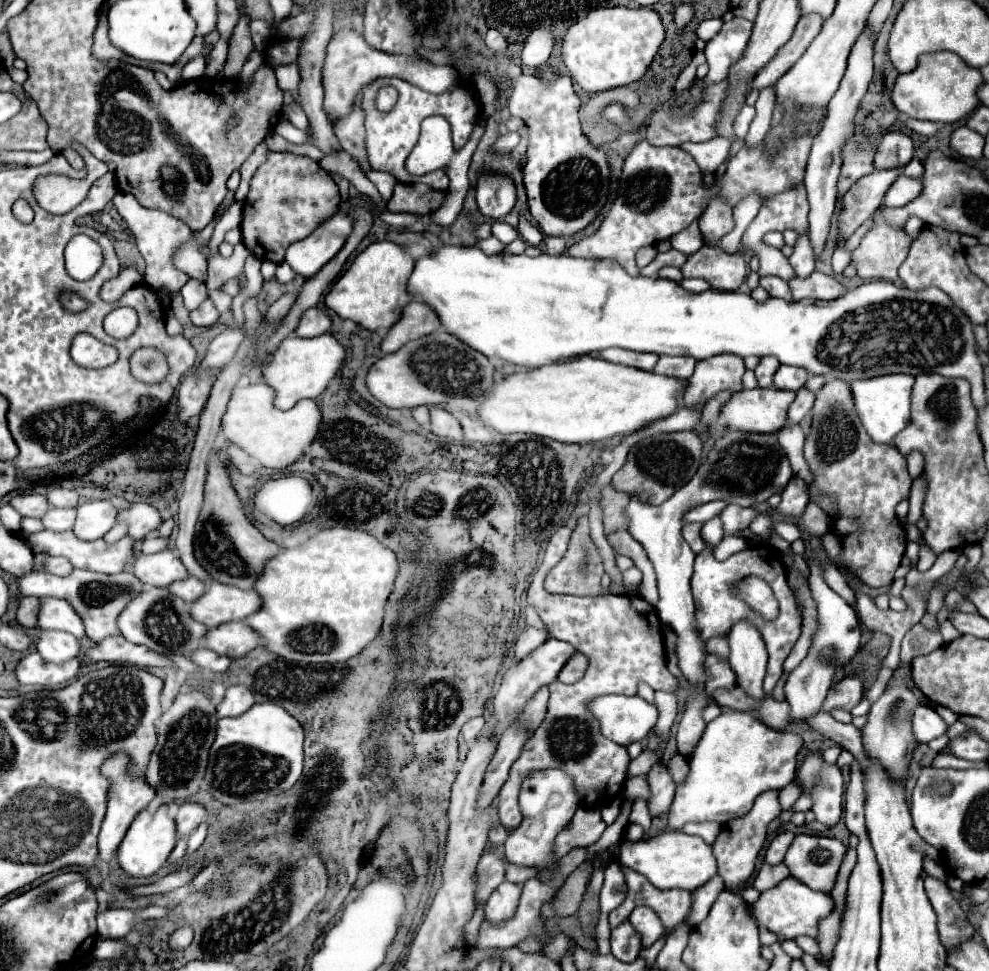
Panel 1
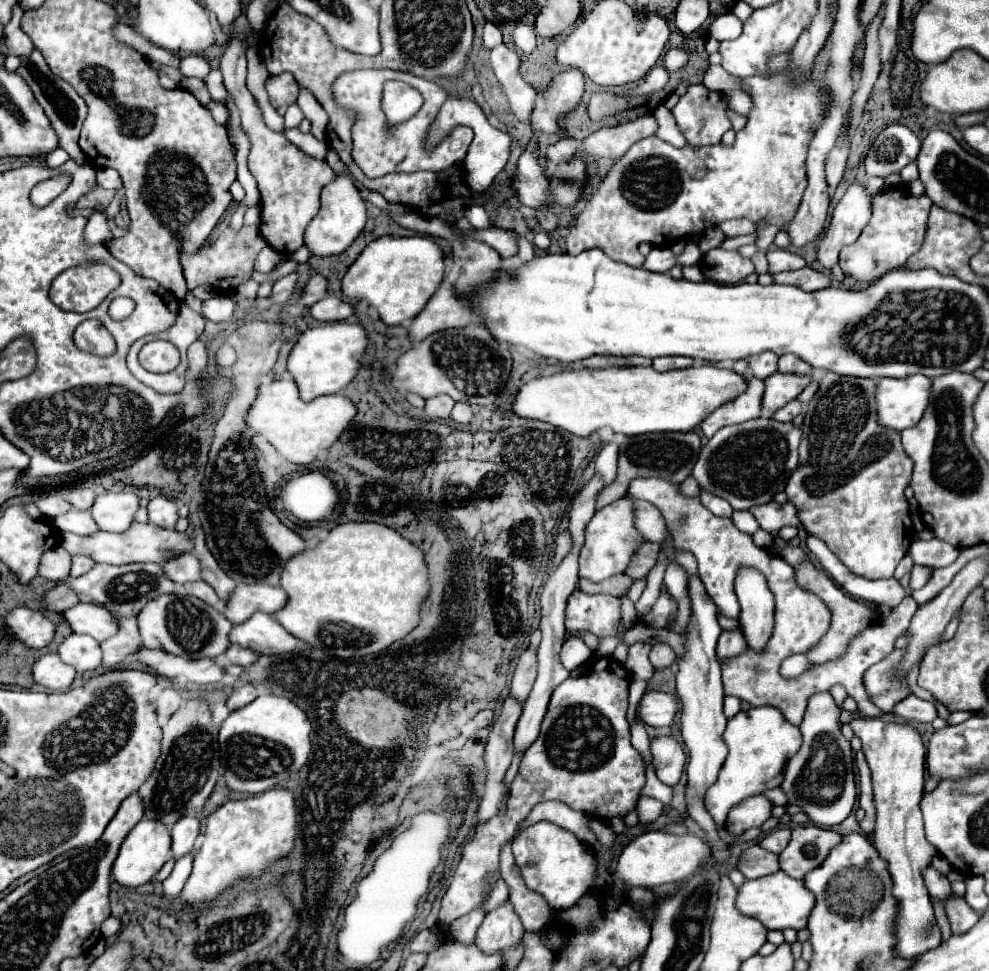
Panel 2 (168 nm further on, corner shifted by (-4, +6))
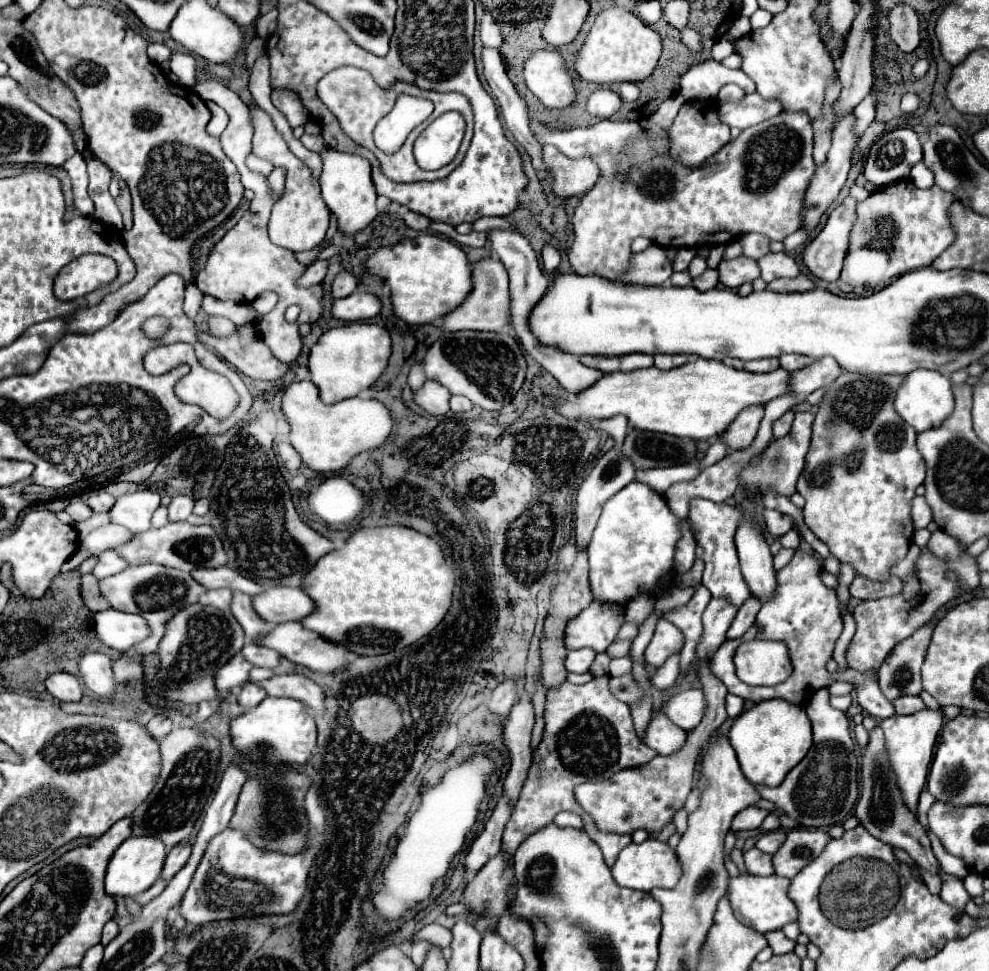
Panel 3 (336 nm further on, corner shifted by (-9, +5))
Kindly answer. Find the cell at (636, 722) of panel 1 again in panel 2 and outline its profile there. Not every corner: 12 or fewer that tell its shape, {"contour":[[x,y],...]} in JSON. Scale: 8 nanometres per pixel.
{"contour":[[648,692],[638,718],[648,726],[672,726],[678,700],[670,692]]}

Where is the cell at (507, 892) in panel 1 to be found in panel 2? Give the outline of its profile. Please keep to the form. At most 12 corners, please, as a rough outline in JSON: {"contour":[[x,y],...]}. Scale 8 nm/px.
{"contour":[[512,904],[486,914],[476,946],[500,954],[522,942]]}

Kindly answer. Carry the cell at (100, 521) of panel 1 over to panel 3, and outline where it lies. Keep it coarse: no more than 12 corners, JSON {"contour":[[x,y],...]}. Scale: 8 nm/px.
{"contour":[[159,493],[121,495],[109,509],[111,523],[131,533],[151,529]]}

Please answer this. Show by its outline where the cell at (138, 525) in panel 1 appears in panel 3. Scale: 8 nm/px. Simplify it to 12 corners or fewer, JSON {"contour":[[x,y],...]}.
{"contour":[[177,495],[167,505],[169,521],[185,521],[195,499]]}

